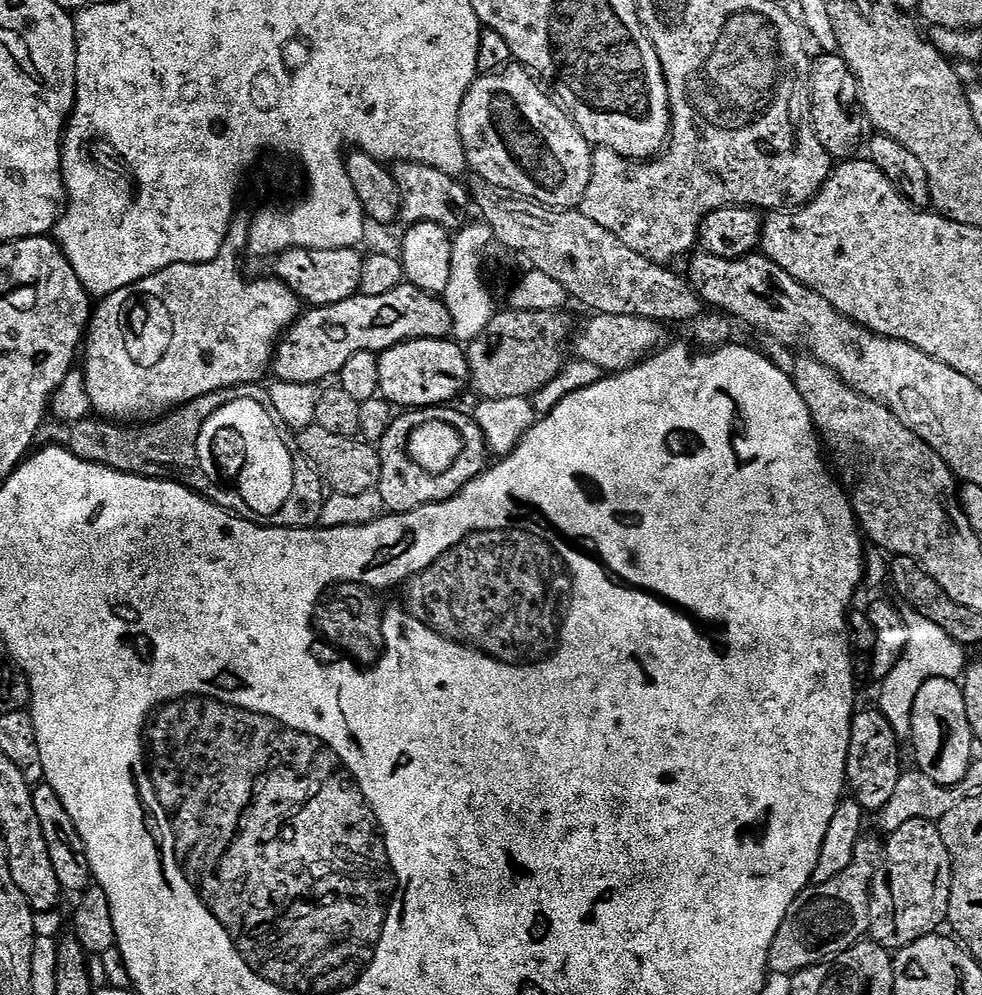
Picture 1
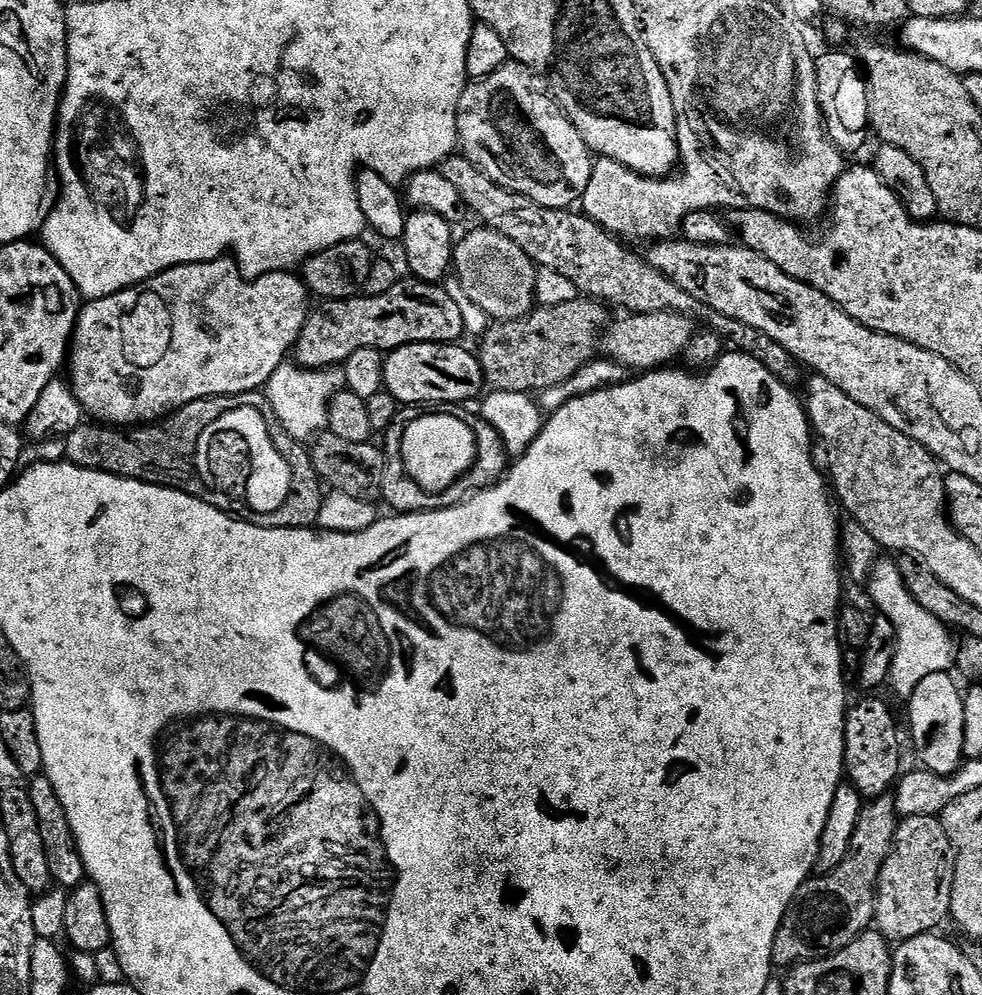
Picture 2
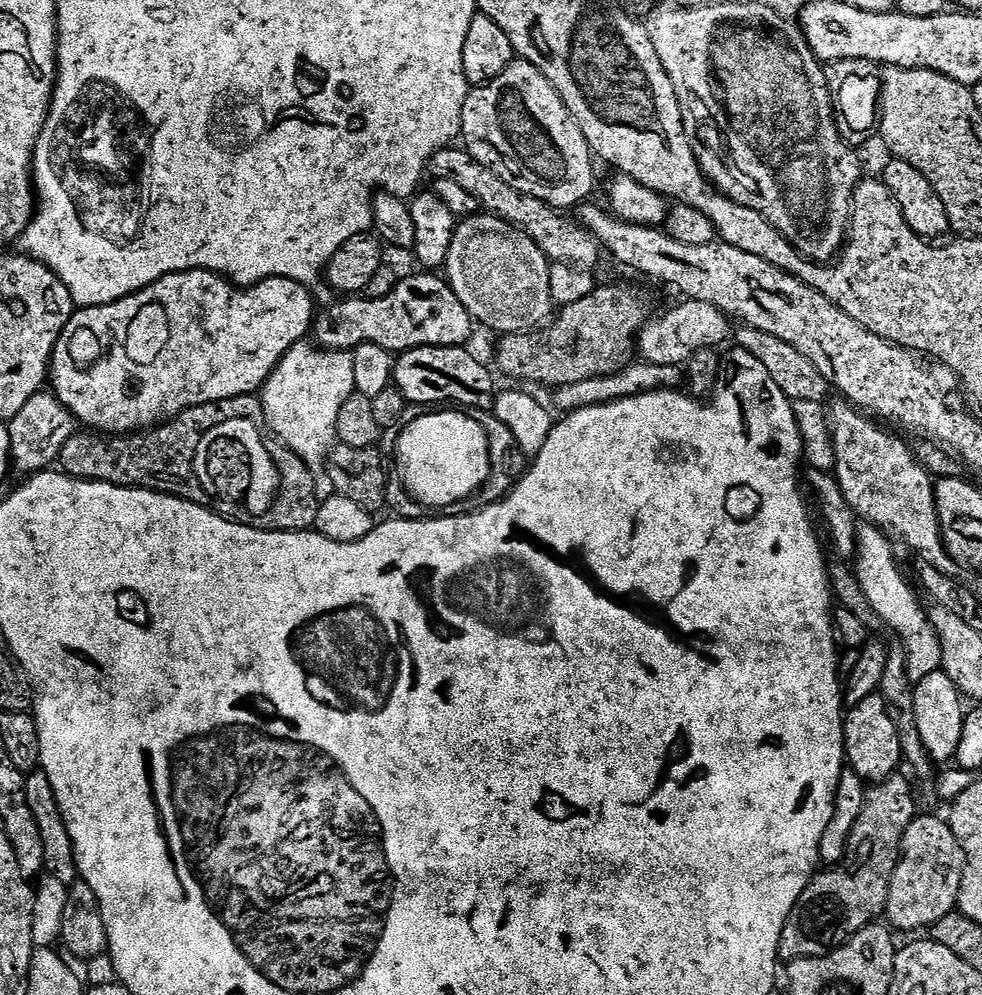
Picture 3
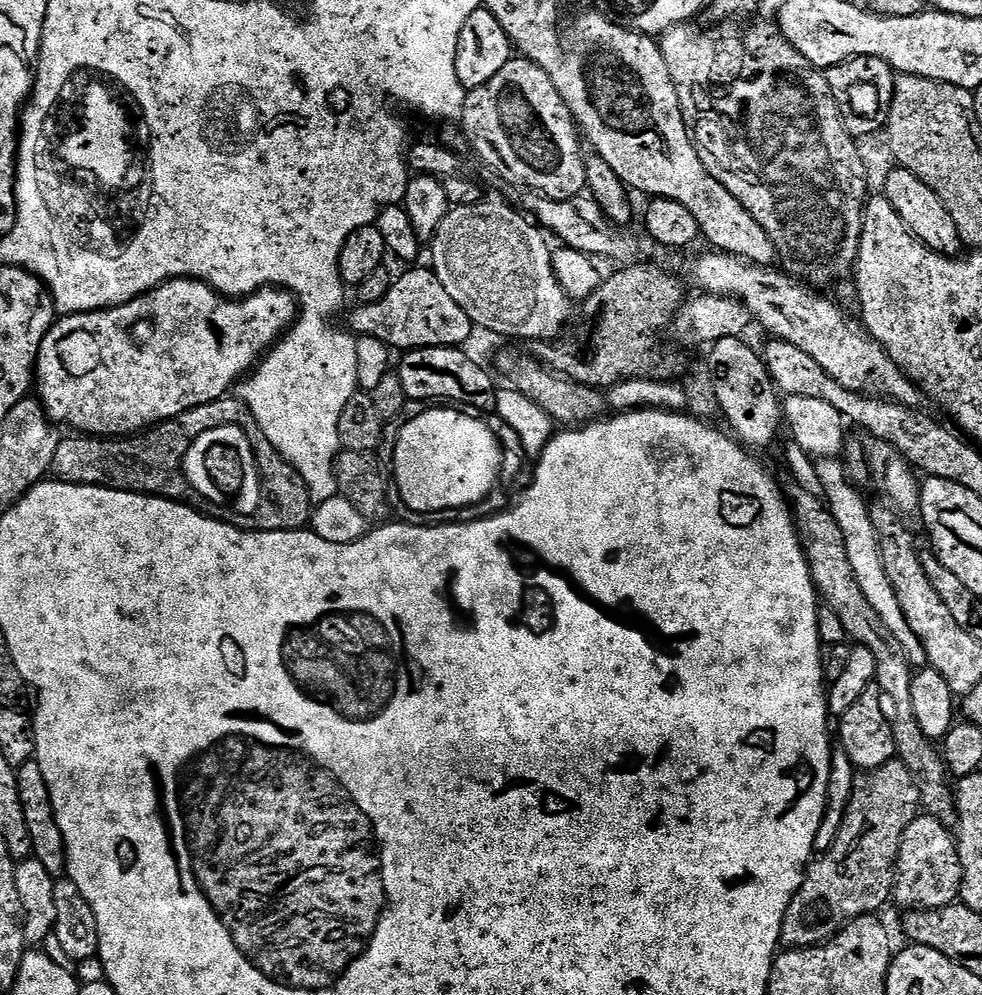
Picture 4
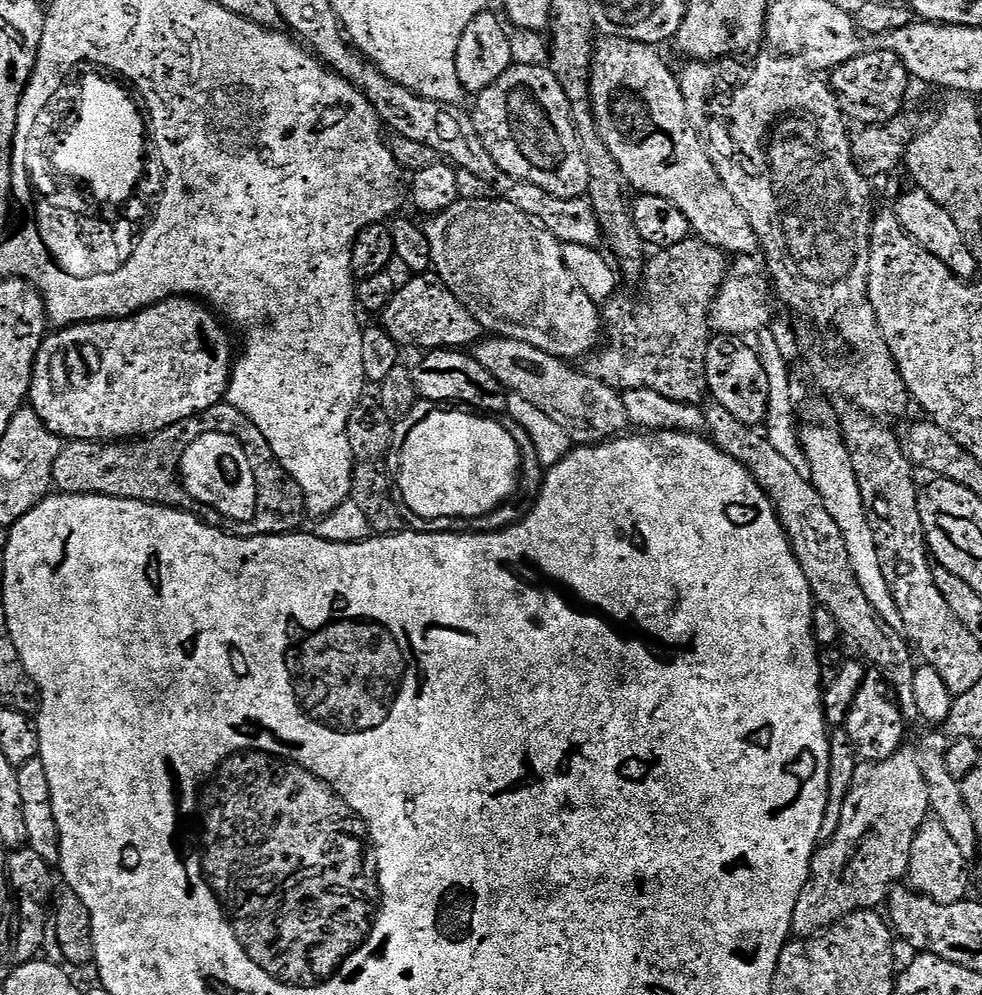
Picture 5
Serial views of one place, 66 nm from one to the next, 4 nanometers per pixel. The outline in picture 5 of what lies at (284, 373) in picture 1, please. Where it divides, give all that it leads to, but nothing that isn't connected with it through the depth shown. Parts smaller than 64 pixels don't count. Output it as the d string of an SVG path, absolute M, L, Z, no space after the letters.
M416 274L409 284L401 283L382 313L382 327L401 346L413 344L419 350L464 350L481 339L482 329L470 310L454 298L439 276Z

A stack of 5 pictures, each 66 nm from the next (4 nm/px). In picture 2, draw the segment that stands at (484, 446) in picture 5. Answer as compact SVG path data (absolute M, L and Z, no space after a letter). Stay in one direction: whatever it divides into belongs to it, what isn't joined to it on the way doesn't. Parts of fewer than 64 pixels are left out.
M428 414L405 425L400 451L408 476L425 493L441 492L454 485L472 468L476 460L476 436L463 417Z

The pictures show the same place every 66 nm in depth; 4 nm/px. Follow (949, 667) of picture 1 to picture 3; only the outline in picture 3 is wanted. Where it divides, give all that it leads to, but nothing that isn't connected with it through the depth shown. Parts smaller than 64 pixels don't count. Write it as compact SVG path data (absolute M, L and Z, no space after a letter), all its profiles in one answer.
M861 523L856 529L854 571L862 586L862 594L866 594L866 602L870 602L873 612L878 614L878 618L882 618L884 628L896 631L896 636L900 639L897 640L899 647L904 649L906 674L909 681L917 682L928 674L941 671L940 639L928 620L927 611L923 607L920 609L915 592L904 578L891 543L893 541L880 529L872 524Z

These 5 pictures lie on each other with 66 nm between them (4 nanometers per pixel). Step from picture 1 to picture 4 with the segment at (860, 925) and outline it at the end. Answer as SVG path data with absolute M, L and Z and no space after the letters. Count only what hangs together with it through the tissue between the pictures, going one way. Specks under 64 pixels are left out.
M894 758L881 768L861 771L854 782L854 790L844 815L842 830L831 852L823 853L808 865L802 886L786 910L780 931L781 945L788 948L818 947L839 936L851 920L857 920L859 916L879 913L879 908L887 900L891 901L894 896L896 859L900 854L906 826L910 826L910 822L914 822L914 818L921 815L921 812L918 786L914 786L914 778L901 760Z

